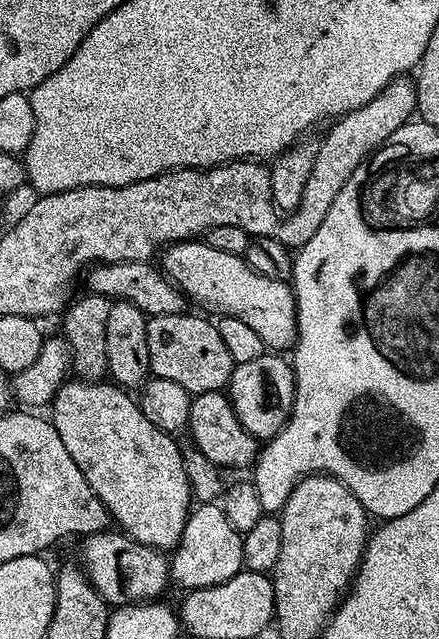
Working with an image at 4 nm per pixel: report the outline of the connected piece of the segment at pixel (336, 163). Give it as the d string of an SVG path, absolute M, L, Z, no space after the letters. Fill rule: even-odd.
M397 78L391 80L370 102L366 102L366 106L353 108L331 125L333 128L329 130L328 137L319 141L314 170L310 170L310 182L306 182L302 202L296 207L296 210L302 210L302 236L313 235L318 226L322 226L322 218L326 218L326 210L330 210L330 202L338 198L338 190L346 186L350 174L359 172L372 153L385 142L391 141L398 126L409 123L415 112L415 83L408 78Z

